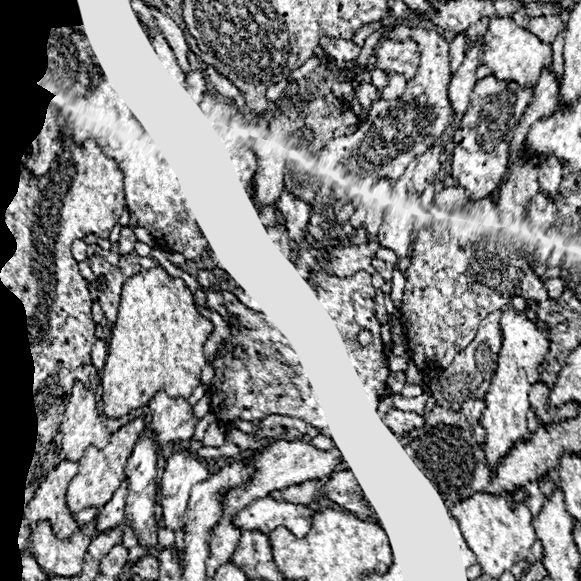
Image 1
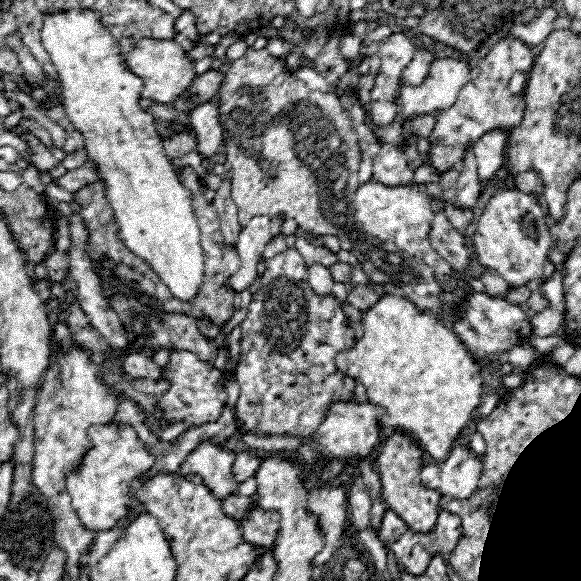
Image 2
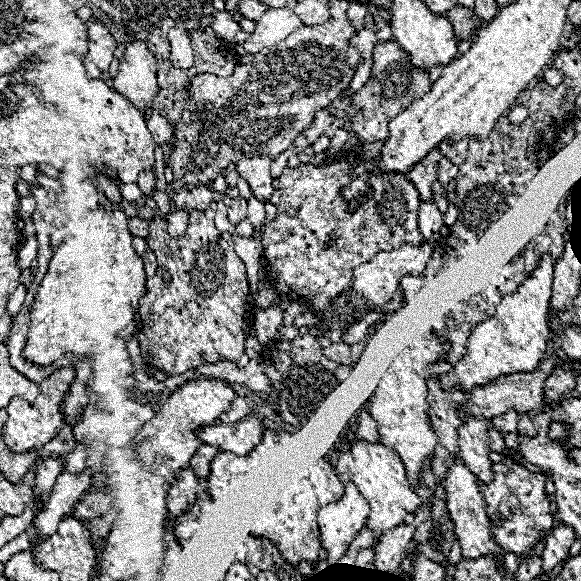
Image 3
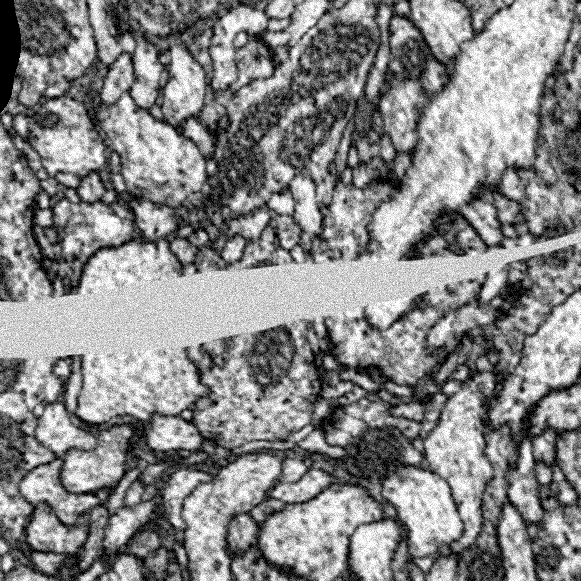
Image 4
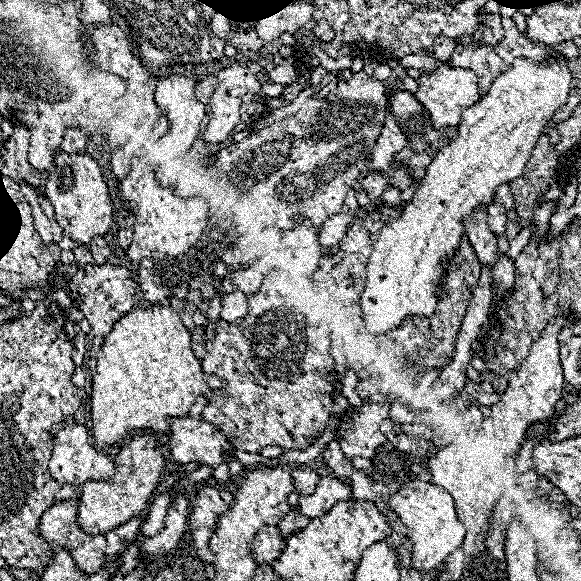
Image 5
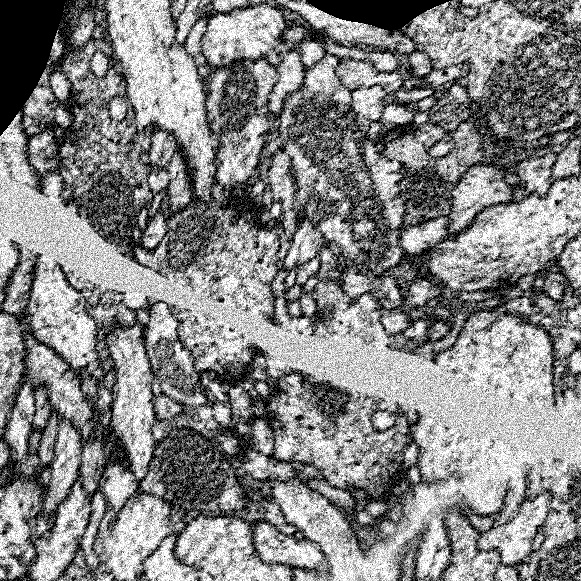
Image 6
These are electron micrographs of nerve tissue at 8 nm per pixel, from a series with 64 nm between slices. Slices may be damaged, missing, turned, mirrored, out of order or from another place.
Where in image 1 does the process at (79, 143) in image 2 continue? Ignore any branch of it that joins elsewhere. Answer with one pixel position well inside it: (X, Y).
(550, 175)

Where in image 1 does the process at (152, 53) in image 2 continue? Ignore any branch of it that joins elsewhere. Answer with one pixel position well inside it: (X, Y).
(517, 55)

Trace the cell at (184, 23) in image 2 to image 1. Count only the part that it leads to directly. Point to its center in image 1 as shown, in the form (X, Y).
(547, 29)

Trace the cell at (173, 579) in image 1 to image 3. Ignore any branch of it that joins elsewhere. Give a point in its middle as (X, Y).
(121, 563)

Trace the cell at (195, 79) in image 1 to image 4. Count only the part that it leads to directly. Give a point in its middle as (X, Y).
(122, 79)

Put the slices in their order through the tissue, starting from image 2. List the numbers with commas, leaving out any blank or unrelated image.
2, 5, 4, 3, 6, 1

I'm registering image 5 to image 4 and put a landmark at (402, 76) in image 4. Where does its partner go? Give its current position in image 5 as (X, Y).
(407, 138)

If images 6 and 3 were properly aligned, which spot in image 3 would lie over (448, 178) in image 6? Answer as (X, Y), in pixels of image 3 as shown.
(165, 78)

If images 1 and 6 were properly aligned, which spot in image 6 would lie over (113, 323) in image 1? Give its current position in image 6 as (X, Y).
(557, 364)

